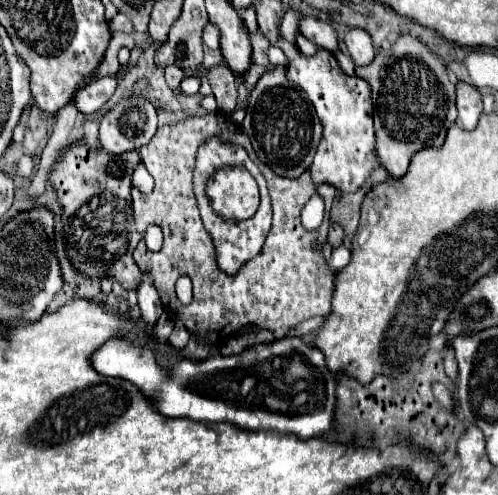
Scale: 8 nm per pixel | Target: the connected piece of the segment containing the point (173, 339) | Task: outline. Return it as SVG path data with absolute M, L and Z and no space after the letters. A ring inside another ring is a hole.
M174 324L174 330L172 330L172 334L170 334L168 342L170 342L170 346L172 346L172 348L182 350L182 348L188 344L188 338L190 338L188 330L186 330L182 324Z

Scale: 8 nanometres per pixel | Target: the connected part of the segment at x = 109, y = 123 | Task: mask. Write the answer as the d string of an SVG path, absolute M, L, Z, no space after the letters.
M130 96L122 98L102 118L100 144L110 154L122 154L148 144L156 130L156 106L142 96Z

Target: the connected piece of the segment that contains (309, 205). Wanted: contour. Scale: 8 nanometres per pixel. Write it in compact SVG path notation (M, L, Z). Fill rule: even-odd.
M314 195L303 207L301 222L305 229L314 230L318 228L324 217L324 203L320 195Z

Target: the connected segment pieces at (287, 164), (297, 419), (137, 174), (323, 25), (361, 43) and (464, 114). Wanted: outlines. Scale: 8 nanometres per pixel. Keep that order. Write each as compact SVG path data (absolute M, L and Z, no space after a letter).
M274 66L254 86L242 130L250 136L258 158L284 178L296 178L312 164L316 146L322 138L322 124L312 110L308 96L286 78L286 66Z
M110 338L100 350L90 356L92 368L108 378L122 378L138 386L144 396L160 410L164 416L186 416L202 422L230 422L240 428L250 430L274 430L280 434L296 434L300 438L316 438L318 434L328 434L334 424L336 408L336 378L332 378L326 368L324 354L302 342L300 338L282 338L274 344L254 344L234 356L212 356L204 362L186 362L176 364L160 362L156 350L150 346L132 346L126 338Z
M140 162L138 164L138 168L134 170L134 174L132 174L132 182L144 192L144 194L148 194L150 190L152 190L152 186L154 186L154 180L152 180L152 176L148 174L148 170L144 168L144 164Z
M304 14L298 22L298 32L302 36L306 36L310 42L318 44L320 48L326 48L326 50L336 50L338 48L338 40L336 40L336 32L334 28L330 26L330 22L324 22L324 20L318 20L316 16L308 16Z
M350 28L344 34L344 44L352 62L356 62L358 66L368 66L376 56L376 48L372 46L372 38L366 30Z
M464 82L456 84L456 106L458 106L458 118L462 128L474 128L478 124L478 118L482 114L482 96L474 86L468 86Z

